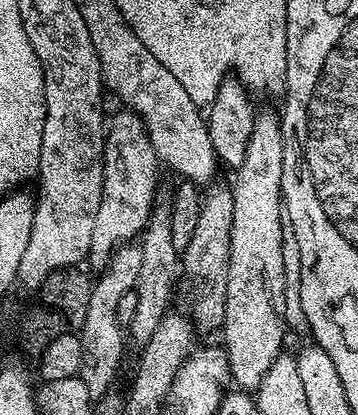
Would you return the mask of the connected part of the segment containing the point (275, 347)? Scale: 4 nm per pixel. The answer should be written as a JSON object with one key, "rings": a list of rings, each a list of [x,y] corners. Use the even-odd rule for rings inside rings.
{"rings":[[[258,113],[253,119],[251,128],[251,140],[247,143],[247,156],[243,156],[243,164],[236,167],[235,174],[237,179],[231,182],[233,191],[233,219],[231,220],[231,244],[229,245],[229,267],[227,268],[227,296],[225,297],[225,324],[223,335],[225,334],[225,343],[223,349],[227,360],[229,361],[229,377],[240,389],[246,392],[256,391],[257,385],[263,380],[267,368],[271,368],[273,361],[277,359],[278,354],[282,353],[287,335],[285,325],[285,273],[283,272],[283,228],[286,223],[283,221],[283,199],[281,196],[281,177],[283,176],[283,148],[285,147],[285,137],[281,135],[281,119],[276,113],[261,114]]]}

